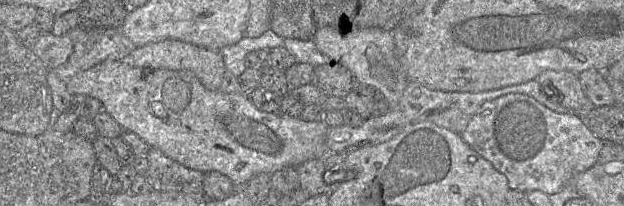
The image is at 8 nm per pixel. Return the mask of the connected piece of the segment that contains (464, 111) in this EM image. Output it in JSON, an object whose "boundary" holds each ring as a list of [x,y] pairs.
{"boundary":[[[530,80],[526,83],[480,93],[430,90],[418,82],[408,81],[397,106],[392,107],[385,115],[373,116],[358,127],[350,127],[348,125],[329,127],[326,136],[328,154],[332,152],[349,152],[361,147],[374,146],[386,142],[402,132],[407,126],[420,122],[431,122],[439,127],[461,134],[471,118],[485,102],[512,93],[531,96],[540,104],[556,113],[569,113],[564,107],[548,100],[537,80]]]}

